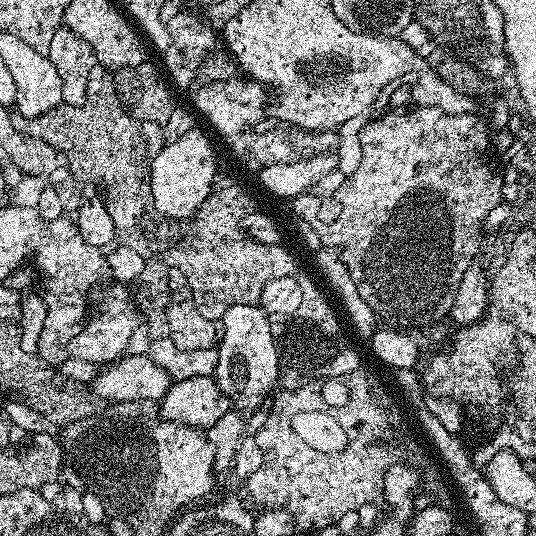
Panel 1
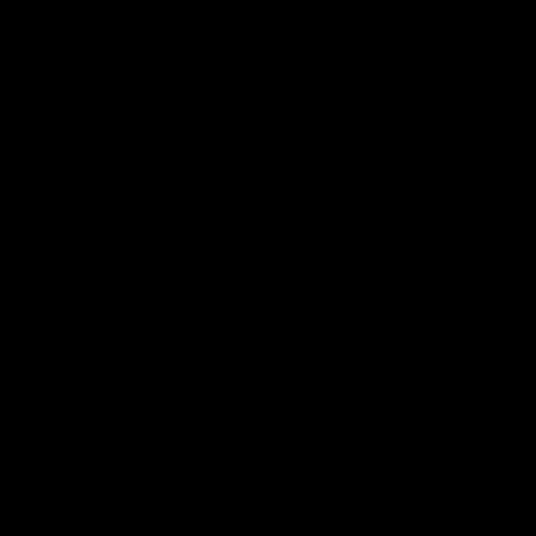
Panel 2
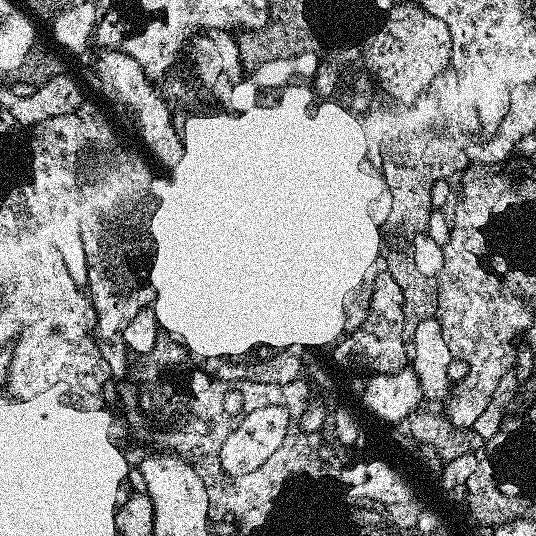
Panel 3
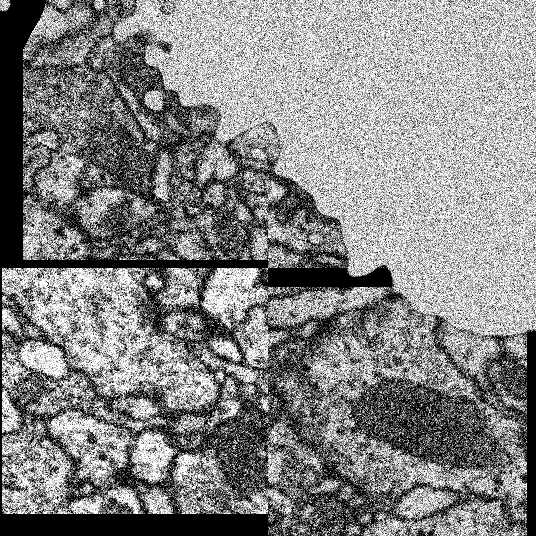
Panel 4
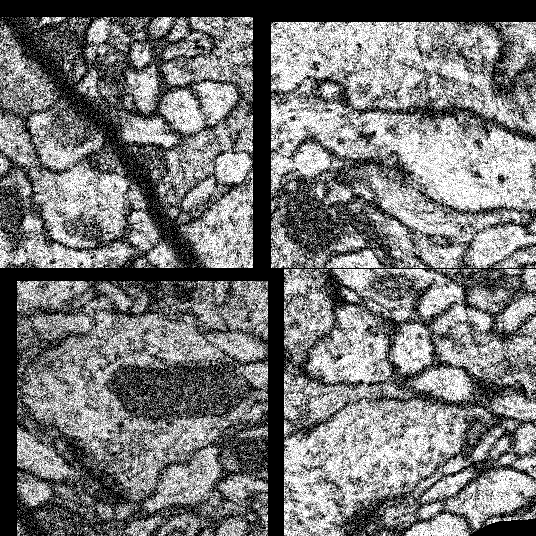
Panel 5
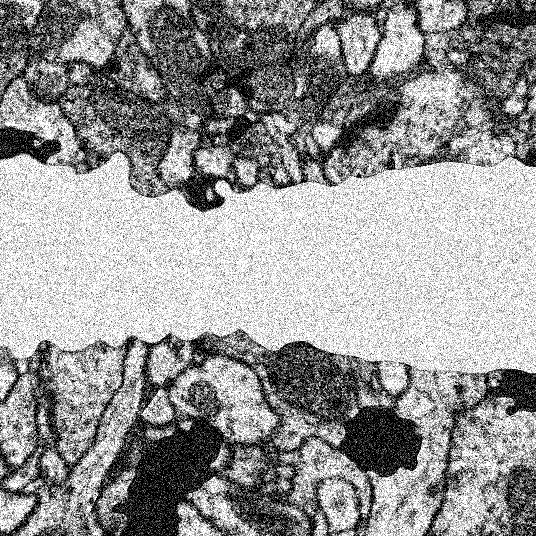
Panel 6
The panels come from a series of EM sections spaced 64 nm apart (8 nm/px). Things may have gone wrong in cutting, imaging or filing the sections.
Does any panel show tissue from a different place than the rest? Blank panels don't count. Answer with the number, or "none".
none

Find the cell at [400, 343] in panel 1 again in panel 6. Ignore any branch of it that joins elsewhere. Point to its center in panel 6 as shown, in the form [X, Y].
[392, 374]

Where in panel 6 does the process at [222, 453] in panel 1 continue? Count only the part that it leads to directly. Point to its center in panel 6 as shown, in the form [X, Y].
[246, 462]

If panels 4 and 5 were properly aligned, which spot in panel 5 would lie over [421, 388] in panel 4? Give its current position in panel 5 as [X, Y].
[170, 421]

